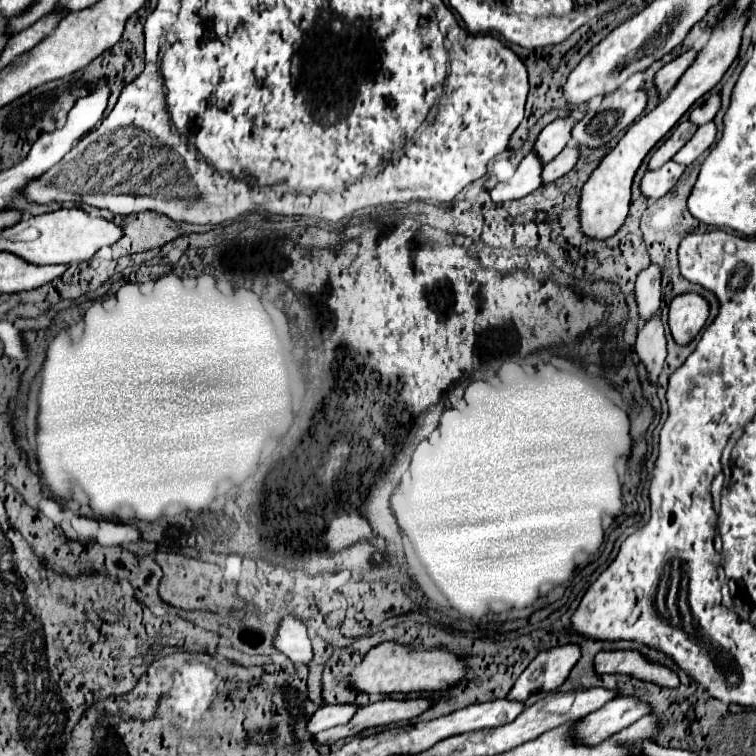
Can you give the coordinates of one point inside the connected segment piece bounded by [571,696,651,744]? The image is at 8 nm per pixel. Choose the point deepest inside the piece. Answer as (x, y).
(624, 710)

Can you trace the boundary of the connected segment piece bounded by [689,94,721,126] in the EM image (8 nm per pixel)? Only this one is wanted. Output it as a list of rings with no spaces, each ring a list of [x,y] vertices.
[[[713,94],[705,104],[693,108],[693,112],[689,114],[689,120],[691,120],[693,124],[697,124],[697,126],[703,126],[703,124],[711,122],[713,116],[717,114],[717,110],[719,110],[719,104],[721,104],[721,102],[719,102],[719,94]]]

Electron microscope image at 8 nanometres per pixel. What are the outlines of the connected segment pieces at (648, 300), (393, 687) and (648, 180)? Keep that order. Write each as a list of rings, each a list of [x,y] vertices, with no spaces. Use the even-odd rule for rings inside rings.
[[[651,264],[637,276],[635,300],[637,300],[637,310],[639,310],[639,324],[645,324],[645,320],[651,320],[659,312],[659,304],[661,304],[661,270],[659,270],[659,266]]]
[[[385,642],[369,650],[357,670],[351,674],[353,688],[359,692],[377,692],[377,694],[391,694],[391,692],[441,692],[447,690],[463,678],[463,664],[443,650],[427,650],[415,648],[409,650],[405,646]]]
[[[667,162],[663,168],[653,170],[653,172],[645,172],[643,180],[641,180],[641,194],[647,200],[657,200],[661,196],[665,196],[679,180],[679,176],[683,174],[683,166],[675,164],[675,162]]]

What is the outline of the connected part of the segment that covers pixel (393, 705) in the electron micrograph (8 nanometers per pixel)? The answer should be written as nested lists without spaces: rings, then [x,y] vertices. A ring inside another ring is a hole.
[[[423,696],[423,698],[415,698],[415,700],[411,700],[411,698],[407,698],[407,700],[383,698],[383,700],[375,702],[375,704],[359,708],[359,712],[351,718],[349,724],[335,726],[335,728],[319,732],[315,736],[315,740],[321,742],[321,744],[331,744],[331,742],[337,742],[341,738],[355,736],[365,728],[389,726],[389,724],[411,720],[411,718],[419,716],[421,712],[425,712],[431,706],[433,706],[433,698],[431,696]]]

